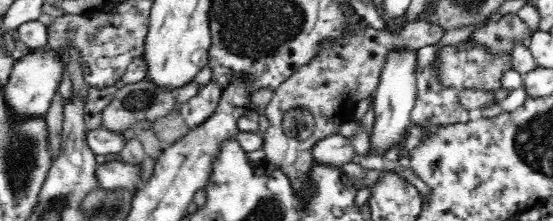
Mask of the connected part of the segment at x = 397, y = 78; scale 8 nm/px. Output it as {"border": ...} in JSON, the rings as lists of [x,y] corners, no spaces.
{"border":[[[392,49],[386,55],[380,73],[380,85],[374,93],[374,123],[369,141],[375,155],[382,157],[394,149],[405,133],[406,127],[411,125],[411,111],[416,101],[417,75],[416,52],[418,49]]]}

